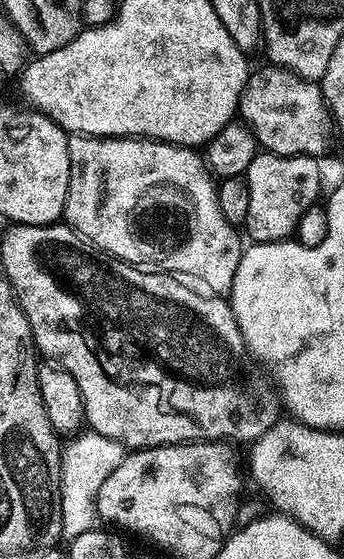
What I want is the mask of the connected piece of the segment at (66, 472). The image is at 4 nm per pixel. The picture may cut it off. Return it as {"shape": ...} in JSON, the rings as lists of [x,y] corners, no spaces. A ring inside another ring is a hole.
{"shape":[[[92,429],[70,438],[64,444],[61,453],[61,534],[66,540],[79,537],[79,533],[87,533],[98,526],[97,498],[99,489],[103,489],[103,481],[107,481],[107,477],[111,477],[111,473],[124,461],[126,454],[126,448],[122,447],[120,443],[103,437]]]}

